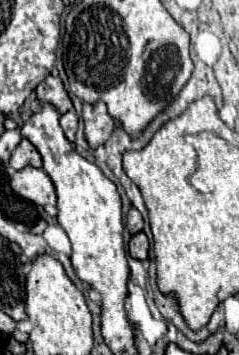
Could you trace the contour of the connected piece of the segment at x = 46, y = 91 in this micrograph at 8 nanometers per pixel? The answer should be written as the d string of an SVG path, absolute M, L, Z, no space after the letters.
M56 76L44 78L44 80L36 86L34 94L36 94L36 100L38 100L40 104L52 104L60 114L64 114L64 112L68 112L68 110L72 108L72 100L70 100L68 92L64 90L62 80L56 78Z

